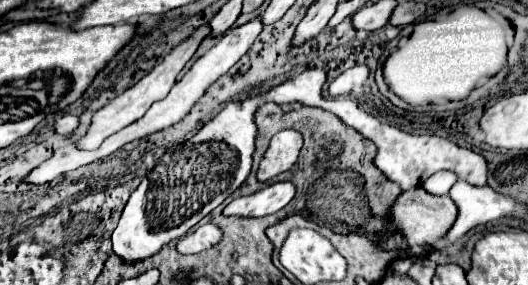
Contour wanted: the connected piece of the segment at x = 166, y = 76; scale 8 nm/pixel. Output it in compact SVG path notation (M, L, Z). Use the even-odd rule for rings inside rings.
M205 22L203 26L199 26L189 38L185 38L179 46L175 46L175 48L173 48L147 76L143 76L135 86L131 86L131 88L125 90L123 94L119 94L119 96L115 96L113 100L109 100L103 108L99 108L99 110L93 114L93 120L91 120L91 126L89 126L87 134L85 134L83 138L79 138L79 140L75 142L75 146L77 146L79 150L95 150L95 148L101 146L101 142L103 142L107 136L111 136L111 134L127 128L127 126L133 124L135 120L139 120L139 118L149 110L149 106L151 106L155 100L163 100L163 98L169 94L171 86L173 86L175 80L177 80L177 74L179 74L179 72L183 70L183 66L191 60L191 56L197 52L199 44L201 44L207 36L211 36L211 26L209 26L209 22Z

